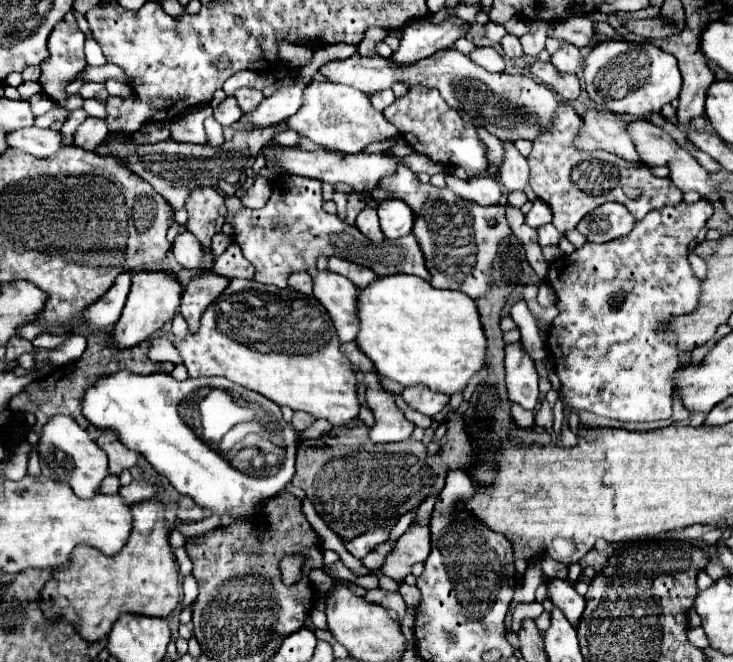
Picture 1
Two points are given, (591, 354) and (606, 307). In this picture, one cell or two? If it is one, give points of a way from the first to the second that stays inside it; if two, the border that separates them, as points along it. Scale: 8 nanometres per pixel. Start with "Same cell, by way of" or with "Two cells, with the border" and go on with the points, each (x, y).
Same cell, by way of (597, 353)

